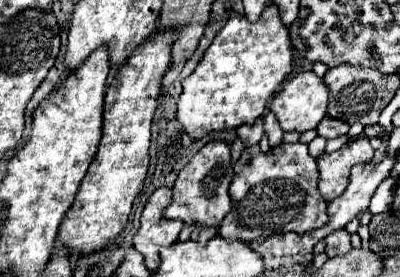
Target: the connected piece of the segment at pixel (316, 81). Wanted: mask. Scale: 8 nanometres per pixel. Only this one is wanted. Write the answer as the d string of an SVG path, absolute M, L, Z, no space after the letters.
M303 71L289 79L271 101L271 111L277 115L283 131L305 133L315 129L327 115L329 87L313 71Z

